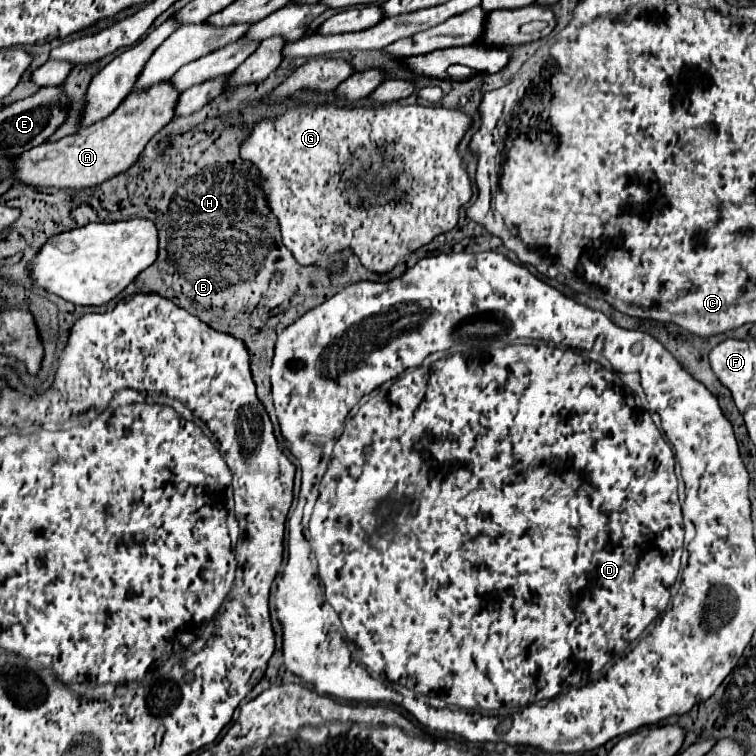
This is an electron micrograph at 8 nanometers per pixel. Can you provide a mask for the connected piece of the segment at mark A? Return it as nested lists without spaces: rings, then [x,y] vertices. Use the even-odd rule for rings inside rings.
[[[169,81],[143,93],[131,93],[105,119],[81,129],[75,135],[25,151],[13,161],[11,177],[25,185],[55,189],[87,189],[101,185],[107,179],[127,171],[139,159],[149,139],[173,119],[177,97],[179,93],[169,87]]]

